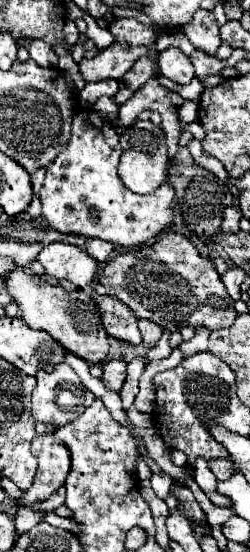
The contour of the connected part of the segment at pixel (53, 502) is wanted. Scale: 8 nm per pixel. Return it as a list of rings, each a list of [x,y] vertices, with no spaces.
[[[62,486],[62,488],[58,488],[58,492],[54,492],[48,500],[38,502],[38,504],[32,504],[30,508],[32,508],[32,510],[46,510],[46,512],[50,512],[50,510],[56,510],[58,506],[62,506],[64,500],[66,500],[66,488]]]

